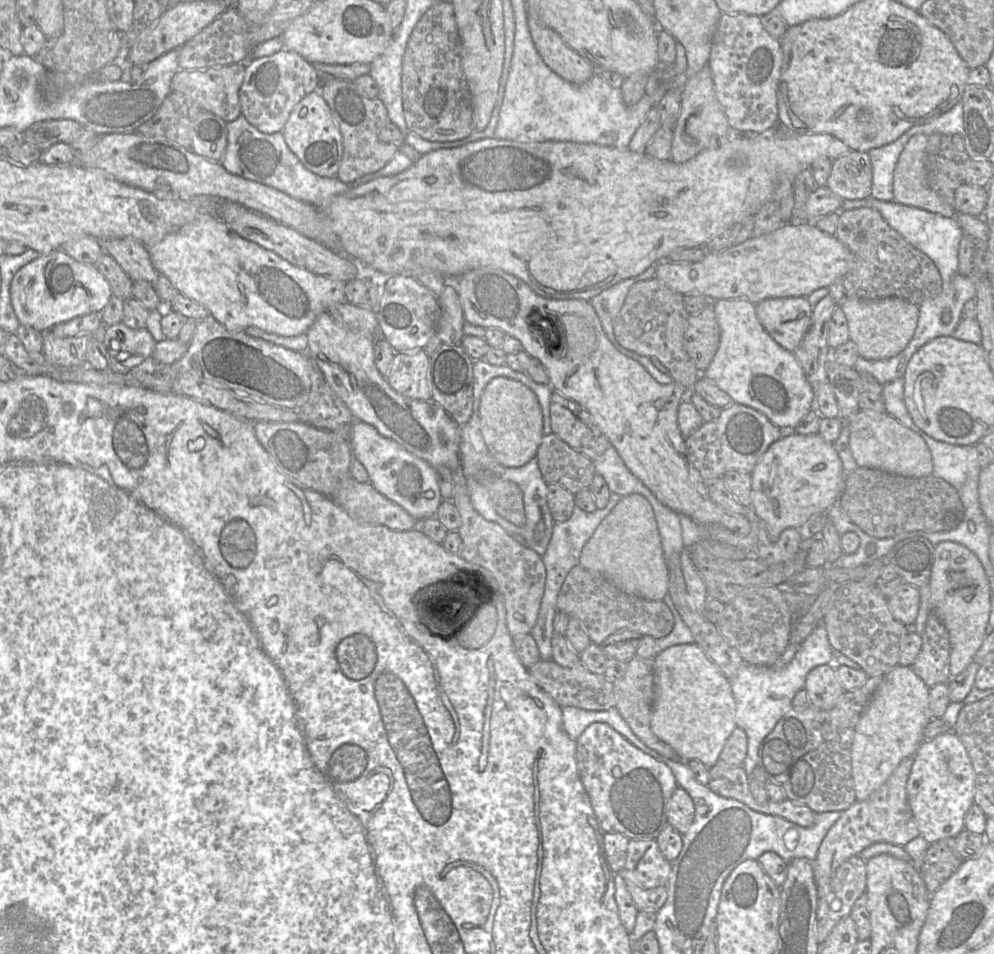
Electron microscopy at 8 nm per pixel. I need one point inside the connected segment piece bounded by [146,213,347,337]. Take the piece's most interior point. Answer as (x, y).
(241, 284)

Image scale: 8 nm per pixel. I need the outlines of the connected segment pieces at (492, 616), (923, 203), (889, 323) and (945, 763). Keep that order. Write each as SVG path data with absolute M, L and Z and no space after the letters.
M482 605L468 626L457 636L465 649L479 649L494 635L497 627L497 612L493 605Z
M916 134L907 142L894 170L894 201L925 209L944 217L954 217L954 207L945 203L929 186L925 156L928 136Z
M845 297L839 307L843 310L847 319L849 340L856 344L859 356L868 360L888 359L903 351L915 332L919 317L919 307L917 305L895 297L877 300Z
M947 732L923 741L914 756L907 797L918 830L929 844L955 837L965 829L965 817L974 804L974 794L975 772L959 737Z

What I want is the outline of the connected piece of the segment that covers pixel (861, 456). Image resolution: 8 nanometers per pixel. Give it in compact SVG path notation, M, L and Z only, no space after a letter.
M860 409L845 423L850 431L850 450L859 467L881 469L905 477L924 477L933 473L932 456L925 440L887 412Z

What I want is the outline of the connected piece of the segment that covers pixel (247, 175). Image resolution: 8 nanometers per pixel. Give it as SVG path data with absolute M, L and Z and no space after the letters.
M242 114L237 119L227 122L227 133L227 147L219 163L229 173L277 189L319 210L326 209L335 197L350 188L378 177L394 176L408 169L413 163L398 150L382 169L367 174L351 184L346 184L337 177L322 177L308 170L288 148L282 132L262 133L251 125Z

